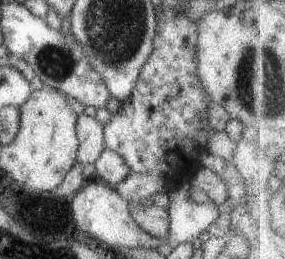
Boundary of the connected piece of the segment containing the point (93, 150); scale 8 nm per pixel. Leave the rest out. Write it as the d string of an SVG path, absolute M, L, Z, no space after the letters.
M85 114L79 115L76 123L79 141L76 161L83 167L88 163L94 163L105 148L103 123Z

